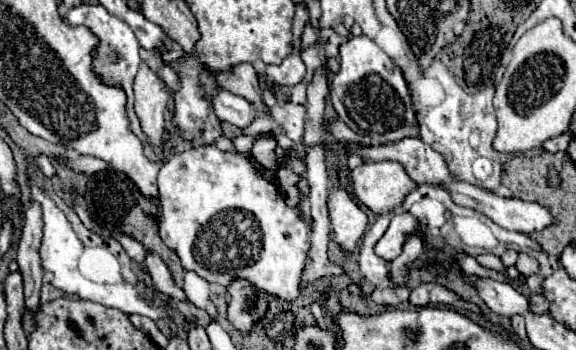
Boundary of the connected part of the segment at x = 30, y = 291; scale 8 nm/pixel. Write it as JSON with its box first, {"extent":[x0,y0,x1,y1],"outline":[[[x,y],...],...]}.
{"extent":[17,202,41,310],"outline":[[[31,202],[29,210],[25,212],[25,226],[21,244],[17,250],[17,262],[19,272],[23,276],[25,286],[25,306],[31,310],[37,310],[39,302],[39,290],[41,290],[41,262],[39,262],[39,242],[41,242],[41,208],[39,204]]]}

